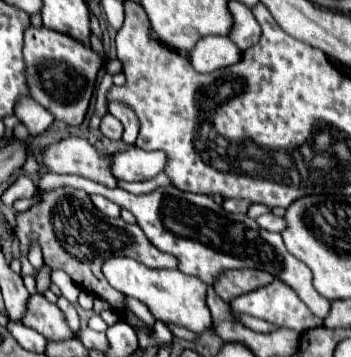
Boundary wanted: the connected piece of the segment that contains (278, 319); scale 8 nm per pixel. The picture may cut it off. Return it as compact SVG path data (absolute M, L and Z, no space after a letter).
M274 279L270 285L264 285L252 293L240 295L230 303L230 307L236 313L266 319L268 323L274 323L274 327L294 329L298 333L324 325L324 321L310 313L310 309L300 301L296 291L280 279Z

